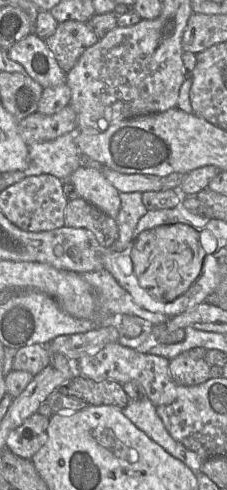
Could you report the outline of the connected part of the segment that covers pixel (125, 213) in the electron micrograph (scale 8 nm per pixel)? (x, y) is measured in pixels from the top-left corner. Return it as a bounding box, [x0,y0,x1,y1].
[110,193,147,252]

